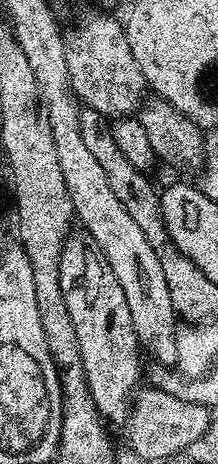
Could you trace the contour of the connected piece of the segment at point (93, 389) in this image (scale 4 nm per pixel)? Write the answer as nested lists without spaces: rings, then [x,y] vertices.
[[[72,231],[63,244],[61,294],[65,294],[65,307],[69,309],[69,318],[73,318],[73,330],[77,330],[77,346],[81,346],[81,366],[85,366],[89,394],[93,394],[93,402],[104,421],[112,420],[116,426],[122,425],[140,387],[141,345],[133,330],[133,317],[125,303],[121,282],[113,278],[113,270],[109,270],[101,246],[93,242],[88,232]]]

